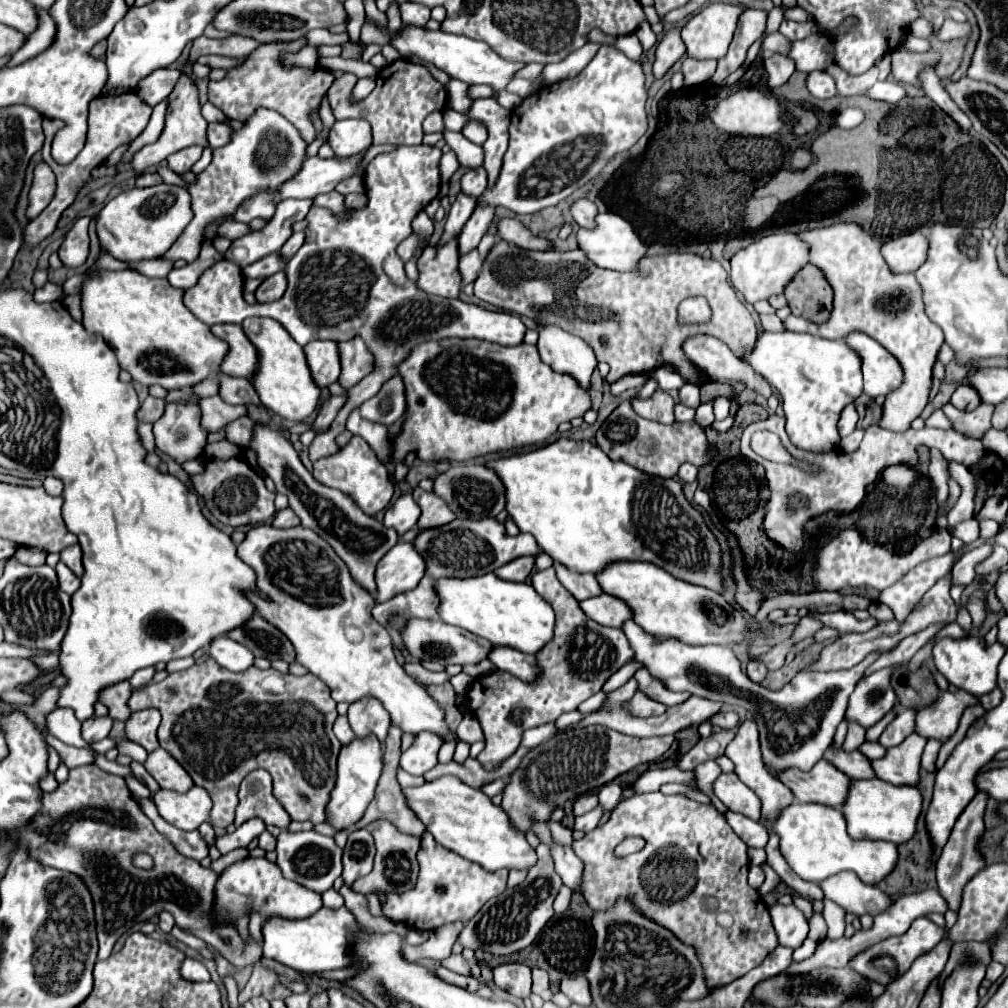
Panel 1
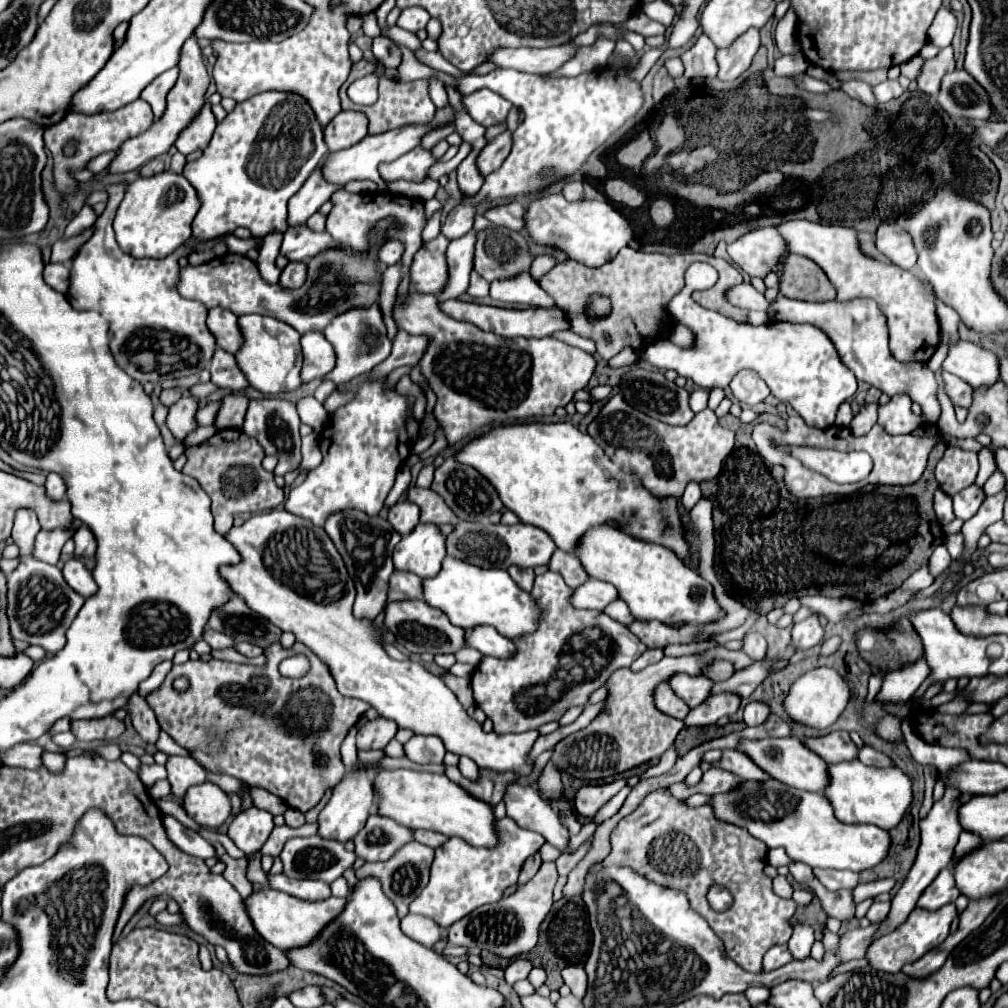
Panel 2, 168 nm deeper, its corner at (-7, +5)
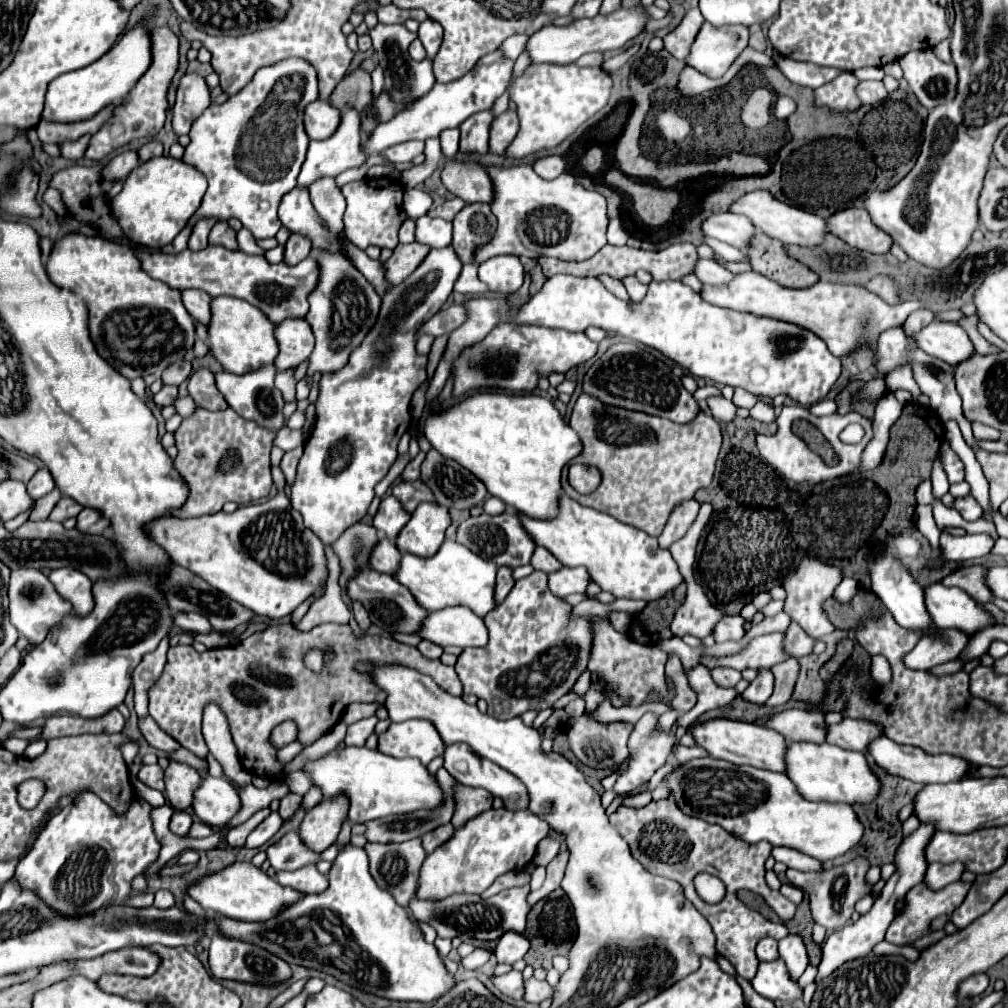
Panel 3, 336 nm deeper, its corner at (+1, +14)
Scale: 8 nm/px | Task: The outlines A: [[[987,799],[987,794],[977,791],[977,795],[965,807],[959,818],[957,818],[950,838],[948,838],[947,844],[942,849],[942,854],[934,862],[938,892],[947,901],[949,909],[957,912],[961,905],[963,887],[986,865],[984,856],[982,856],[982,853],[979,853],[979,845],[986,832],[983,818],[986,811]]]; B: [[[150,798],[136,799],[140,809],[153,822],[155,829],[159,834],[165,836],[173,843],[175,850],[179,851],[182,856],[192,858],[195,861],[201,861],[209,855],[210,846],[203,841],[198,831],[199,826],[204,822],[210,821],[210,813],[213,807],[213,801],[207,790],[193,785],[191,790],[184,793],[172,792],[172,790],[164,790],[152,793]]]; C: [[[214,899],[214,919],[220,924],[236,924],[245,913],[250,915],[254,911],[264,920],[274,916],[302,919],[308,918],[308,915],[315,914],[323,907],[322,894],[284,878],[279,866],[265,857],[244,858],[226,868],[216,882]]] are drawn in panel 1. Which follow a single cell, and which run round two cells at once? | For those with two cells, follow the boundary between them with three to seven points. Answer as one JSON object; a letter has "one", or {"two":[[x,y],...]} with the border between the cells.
{"A":"one","B":{"two":[[152,799],[155,809],[167,821],[183,830],[197,830]]},"C":"one"}

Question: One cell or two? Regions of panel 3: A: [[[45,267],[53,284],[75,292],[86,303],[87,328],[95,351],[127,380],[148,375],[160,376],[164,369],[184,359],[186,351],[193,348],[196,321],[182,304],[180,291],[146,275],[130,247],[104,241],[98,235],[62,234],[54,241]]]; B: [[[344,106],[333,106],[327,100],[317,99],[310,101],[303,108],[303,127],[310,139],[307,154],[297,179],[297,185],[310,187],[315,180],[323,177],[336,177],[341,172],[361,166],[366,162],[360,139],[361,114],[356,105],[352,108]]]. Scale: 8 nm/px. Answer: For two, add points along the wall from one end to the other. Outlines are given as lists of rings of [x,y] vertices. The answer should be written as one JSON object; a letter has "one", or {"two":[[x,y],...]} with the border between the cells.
{"A":"one","B":{"two":[[339,106],[338,123],[334,130],[324,139],[310,140]]}}

